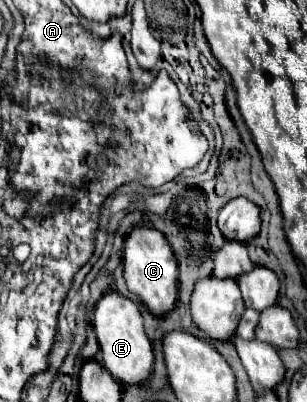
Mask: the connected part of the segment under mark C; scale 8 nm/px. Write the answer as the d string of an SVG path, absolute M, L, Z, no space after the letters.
M135 227L129 233L123 245L123 275L127 281L127 289L133 291L147 305L151 315L163 317L165 313L175 309L179 269L173 249L169 247L163 233L147 227Z

